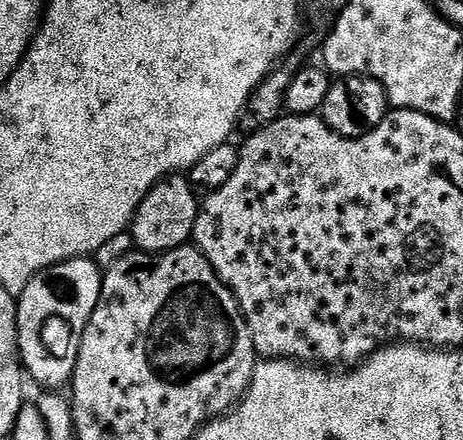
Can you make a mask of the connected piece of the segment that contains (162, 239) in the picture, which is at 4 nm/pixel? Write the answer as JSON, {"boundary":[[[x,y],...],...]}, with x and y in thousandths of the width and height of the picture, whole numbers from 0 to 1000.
{"boundary":[[[371,398],[341,411],[313,443],[305,470],[292,482],[292,500],[283,507],[279,527],[289,564],[328,580],[397,564],[421,527],[432,464],[425,432],[402,400]]]}

